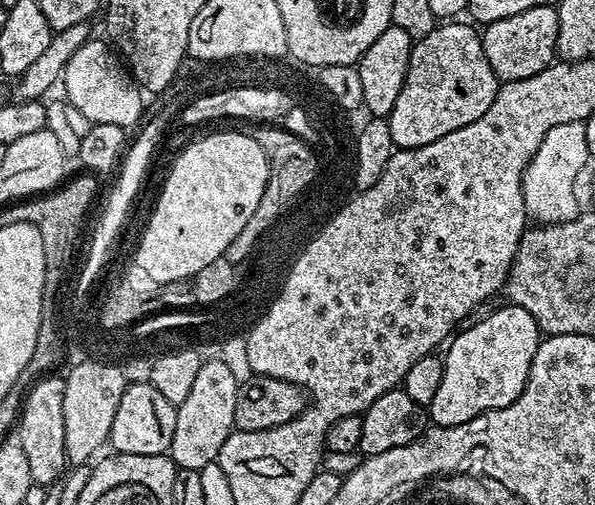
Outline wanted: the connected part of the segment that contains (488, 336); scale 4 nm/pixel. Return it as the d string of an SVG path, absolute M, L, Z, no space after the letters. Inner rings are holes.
M512 304L504 305L500 310L493 311L488 318L483 318L480 322L472 321L470 325L463 328L468 328L468 330L460 329L450 339L449 345L446 347L447 354L445 353L443 358L445 376L441 376L441 388L437 388L437 396L433 396L433 404L429 408L429 418L434 425L465 424L485 412L505 408L509 404L513 404L513 400L517 400L517 396L521 396L521 392L529 380L529 368L533 364L533 356L541 341L541 331L538 324L534 322L533 316L525 308Z

